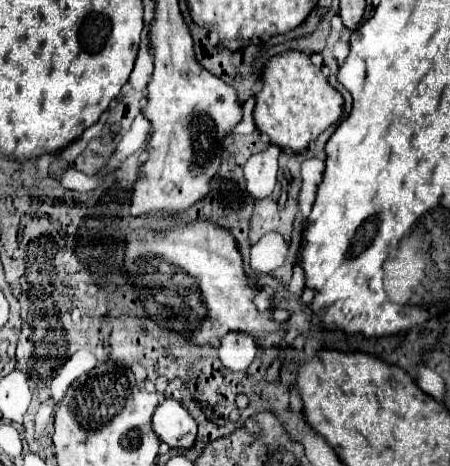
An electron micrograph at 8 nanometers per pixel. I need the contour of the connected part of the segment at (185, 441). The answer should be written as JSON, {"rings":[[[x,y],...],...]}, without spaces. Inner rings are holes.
{"rings":[[[167,397],[153,413],[153,431],[173,449],[189,449],[197,437],[197,423],[181,401]]]}

